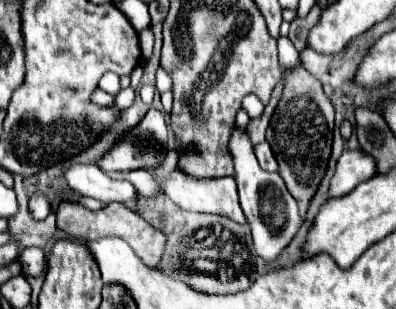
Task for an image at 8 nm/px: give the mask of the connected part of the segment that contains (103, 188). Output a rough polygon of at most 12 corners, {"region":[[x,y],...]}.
{"region":[[72,164],[68,188],[108,202],[136,200],[126,180],[112,180],[94,164]]}

